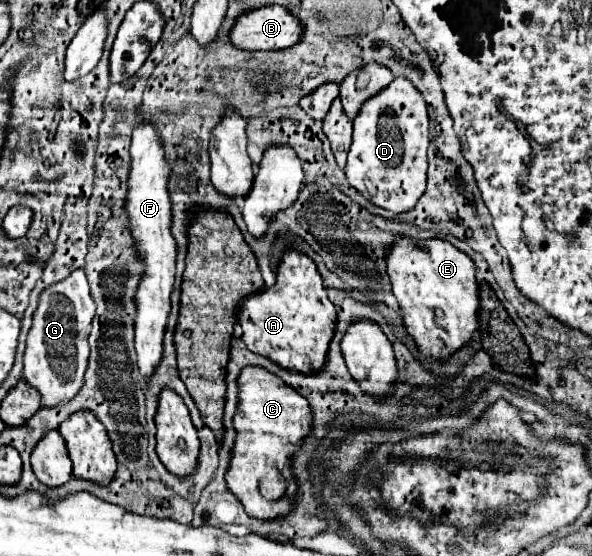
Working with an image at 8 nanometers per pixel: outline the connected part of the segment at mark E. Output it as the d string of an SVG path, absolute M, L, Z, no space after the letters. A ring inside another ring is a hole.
M399 237L389 251L387 273L393 285L393 295L397 297L403 309L407 333L415 339L419 351L425 357L447 361L455 351L459 351L473 339L475 331L479 329L479 283L475 277L475 263L463 251L441 239L413 241L409 237ZM435 307L439 307L445 313L443 319L433 313Z

